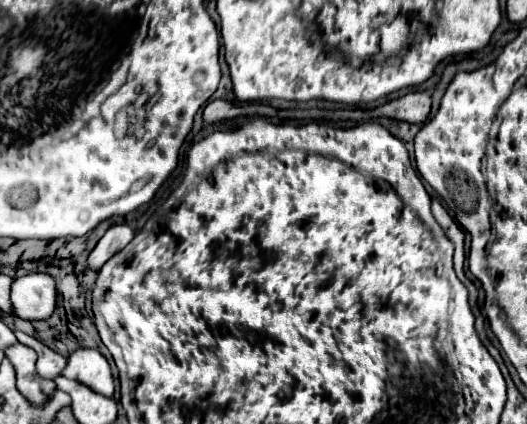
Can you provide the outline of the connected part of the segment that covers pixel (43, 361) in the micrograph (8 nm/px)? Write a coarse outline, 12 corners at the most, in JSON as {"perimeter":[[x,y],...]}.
{"perimeter":[[16,331],[16,339],[38,353],[39,377],[55,380],[67,359],[42,341]]}

